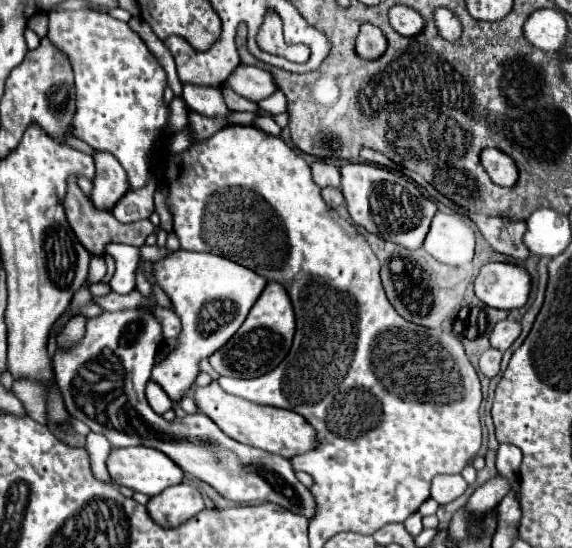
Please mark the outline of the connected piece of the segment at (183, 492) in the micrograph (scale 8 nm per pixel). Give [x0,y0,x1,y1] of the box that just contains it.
[146,484,204,528]

